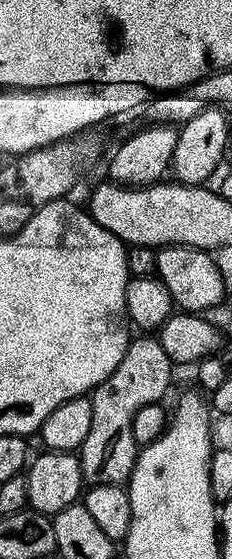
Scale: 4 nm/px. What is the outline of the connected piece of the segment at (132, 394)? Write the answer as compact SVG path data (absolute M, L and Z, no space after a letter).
M153 336L137 337L130 341L115 372L111 372L107 380L100 382L91 391L91 432L87 432L87 440L83 440L79 451L81 471L89 486L128 483L139 453L131 430L135 412L152 402L161 402L173 382L174 359L163 348L160 340Z

